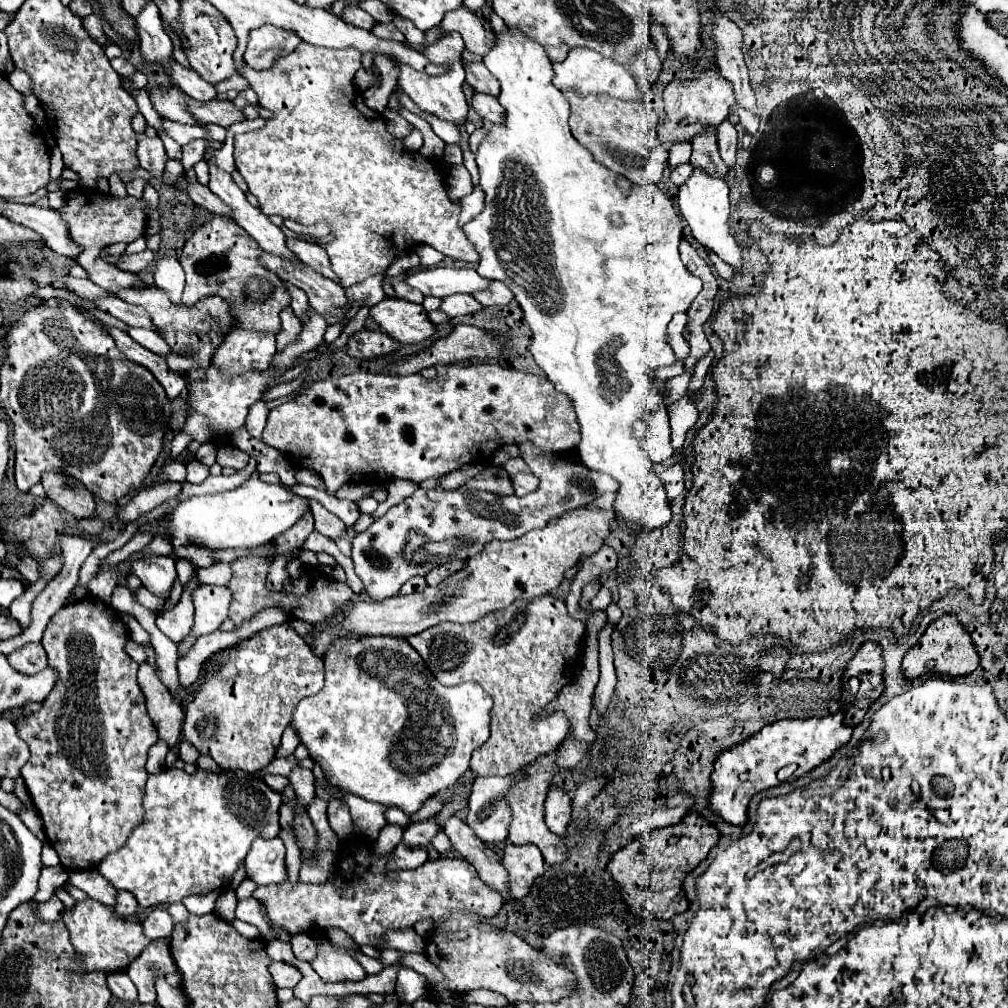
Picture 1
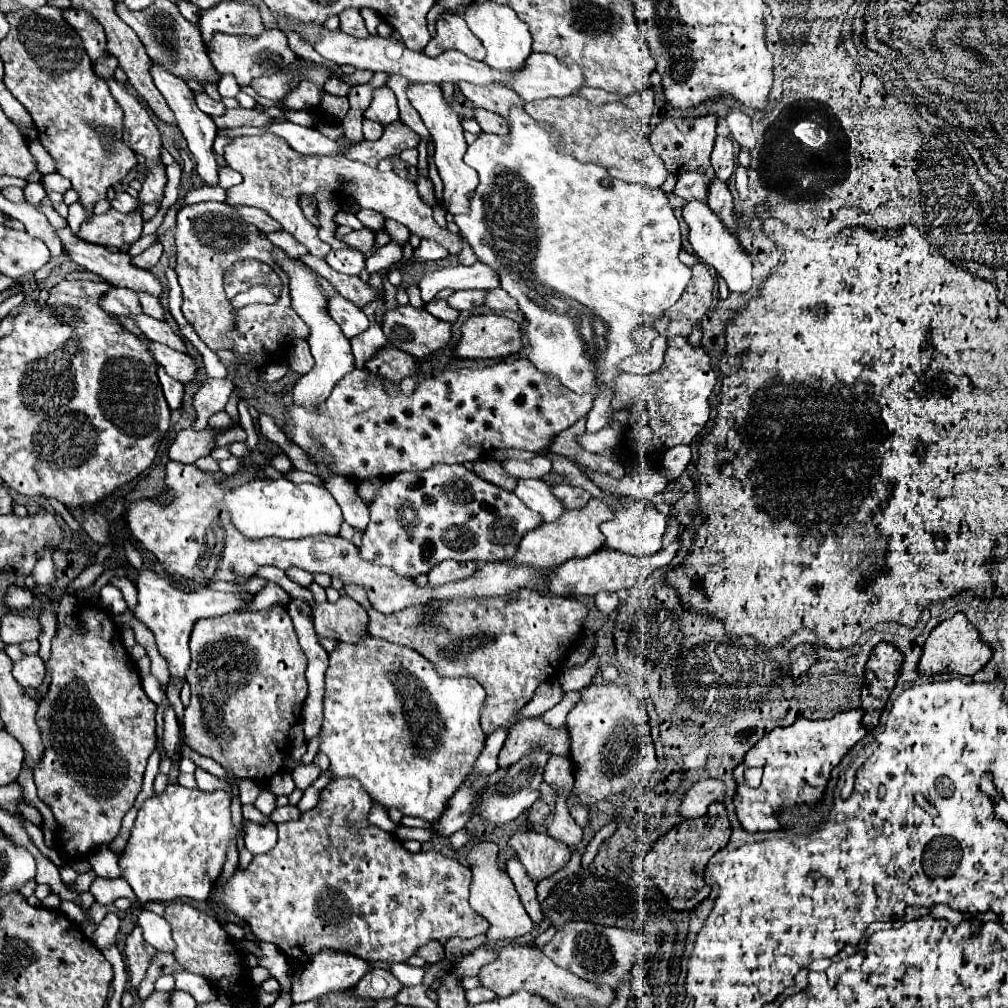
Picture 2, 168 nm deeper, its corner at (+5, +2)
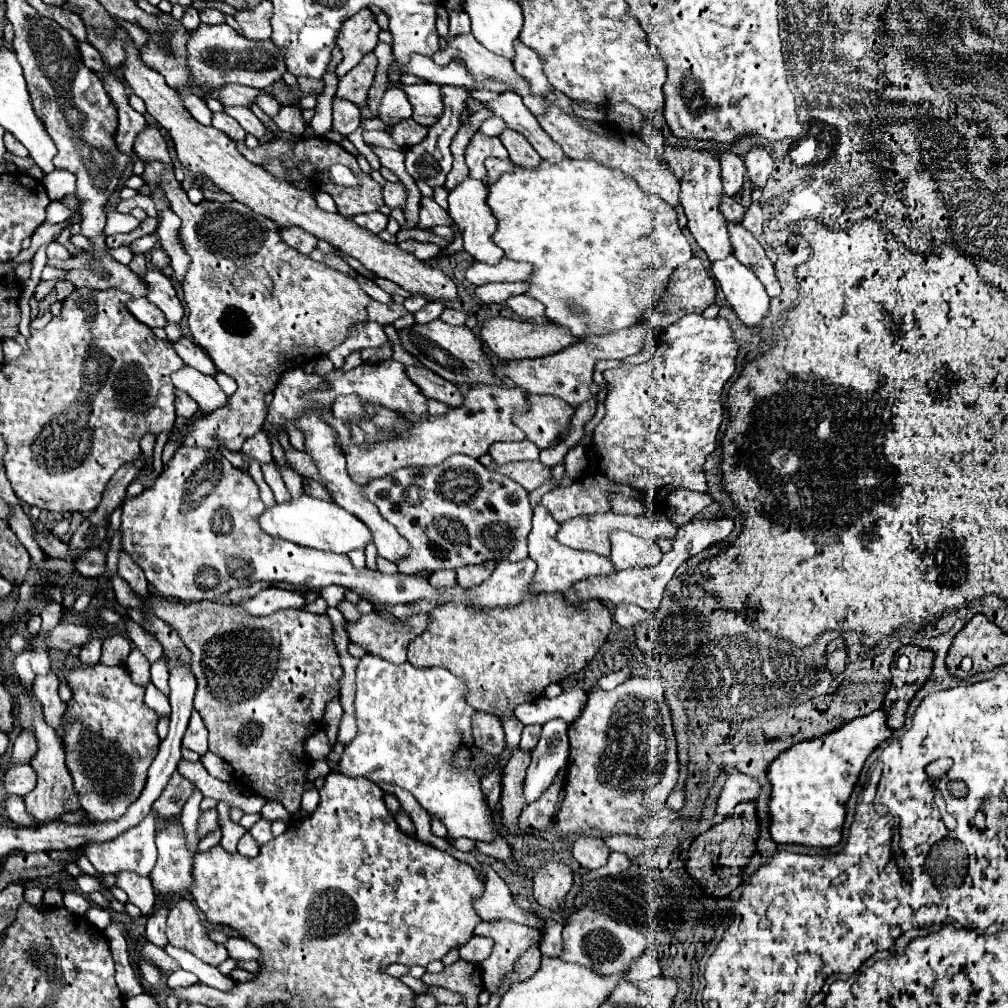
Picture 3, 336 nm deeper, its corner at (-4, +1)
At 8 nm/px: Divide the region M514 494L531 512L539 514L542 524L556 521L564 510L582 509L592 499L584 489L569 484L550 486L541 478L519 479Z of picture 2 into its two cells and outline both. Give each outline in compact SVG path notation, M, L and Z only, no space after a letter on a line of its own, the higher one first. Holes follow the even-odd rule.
M541 478L519 479L514 494L531 512L539 514L542 524L556 521L564 512L563 504L552 496L550 484L547 485Z
M569 484L550 486L552 496L563 504L564 510L582 509L589 503L592 496L584 489L571 487Z

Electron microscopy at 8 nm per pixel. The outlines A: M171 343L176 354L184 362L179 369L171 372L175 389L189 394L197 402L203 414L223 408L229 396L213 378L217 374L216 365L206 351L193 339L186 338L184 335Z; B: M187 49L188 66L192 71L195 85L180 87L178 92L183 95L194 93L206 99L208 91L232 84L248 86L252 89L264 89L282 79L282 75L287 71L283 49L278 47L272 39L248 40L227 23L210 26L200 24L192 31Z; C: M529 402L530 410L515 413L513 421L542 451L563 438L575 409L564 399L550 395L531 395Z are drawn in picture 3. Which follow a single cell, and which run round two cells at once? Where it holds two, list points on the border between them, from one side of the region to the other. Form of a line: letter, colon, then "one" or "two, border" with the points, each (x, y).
A: two, border (184, 364), (187, 363), (200, 372), (213, 376)
B: one
C: one

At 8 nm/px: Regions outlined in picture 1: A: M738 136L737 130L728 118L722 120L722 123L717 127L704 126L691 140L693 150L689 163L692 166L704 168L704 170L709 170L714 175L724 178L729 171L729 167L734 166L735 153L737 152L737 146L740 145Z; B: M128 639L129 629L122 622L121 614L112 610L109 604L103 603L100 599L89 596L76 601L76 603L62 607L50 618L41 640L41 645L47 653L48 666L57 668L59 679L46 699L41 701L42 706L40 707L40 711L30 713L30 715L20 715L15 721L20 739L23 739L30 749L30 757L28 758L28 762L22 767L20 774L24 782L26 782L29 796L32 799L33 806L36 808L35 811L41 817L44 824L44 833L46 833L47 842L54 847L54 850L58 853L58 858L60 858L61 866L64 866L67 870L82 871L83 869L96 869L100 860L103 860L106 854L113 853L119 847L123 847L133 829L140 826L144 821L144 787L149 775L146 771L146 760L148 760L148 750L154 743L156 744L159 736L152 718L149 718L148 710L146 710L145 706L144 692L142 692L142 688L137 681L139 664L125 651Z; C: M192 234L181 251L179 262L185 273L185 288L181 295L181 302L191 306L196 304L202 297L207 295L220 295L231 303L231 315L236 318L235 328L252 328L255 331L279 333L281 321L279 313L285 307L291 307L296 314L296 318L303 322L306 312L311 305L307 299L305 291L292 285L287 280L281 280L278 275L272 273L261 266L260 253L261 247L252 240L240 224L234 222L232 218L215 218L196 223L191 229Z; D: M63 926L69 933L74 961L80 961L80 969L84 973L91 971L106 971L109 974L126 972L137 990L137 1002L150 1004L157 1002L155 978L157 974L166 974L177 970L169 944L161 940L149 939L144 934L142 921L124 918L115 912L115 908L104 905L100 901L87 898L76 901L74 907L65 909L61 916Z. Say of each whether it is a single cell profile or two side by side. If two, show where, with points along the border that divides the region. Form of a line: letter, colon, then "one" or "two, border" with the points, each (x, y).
A: two, border (717, 127), (715, 139), (717, 141), (718, 154), (728, 167)
B: one
C: two, border (282, 280), (281, 283), (290, 299), (289, 305)
D: two, border (155, 942), (152, 942), (125, 971)

